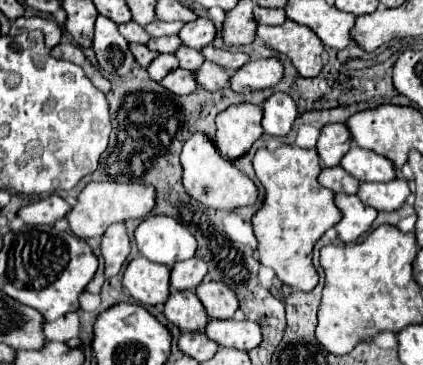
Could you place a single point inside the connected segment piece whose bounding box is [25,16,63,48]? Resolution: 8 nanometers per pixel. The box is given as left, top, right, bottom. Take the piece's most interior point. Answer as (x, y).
(53, 33)

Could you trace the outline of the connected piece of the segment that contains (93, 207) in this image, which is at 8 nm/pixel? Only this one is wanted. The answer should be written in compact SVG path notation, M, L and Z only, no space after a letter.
M89 182L77 196L75 206L67 212L67 222L77 238L99 238L107 226L115 222L125 222L131 218L145 218L155 206L155 188L147 184L123 184L123 182Z

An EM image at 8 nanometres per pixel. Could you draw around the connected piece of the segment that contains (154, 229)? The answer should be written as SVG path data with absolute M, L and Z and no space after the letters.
M147 216L135 228L135 244L147 260L163 258L159 264L173 266L195 254L197 242L191 232L169 216Z

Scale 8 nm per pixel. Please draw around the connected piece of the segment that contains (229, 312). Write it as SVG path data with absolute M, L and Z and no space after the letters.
M201 282L195 288L195 294L205 306L209 318L231 318L239 308L235 292L221 282Z

